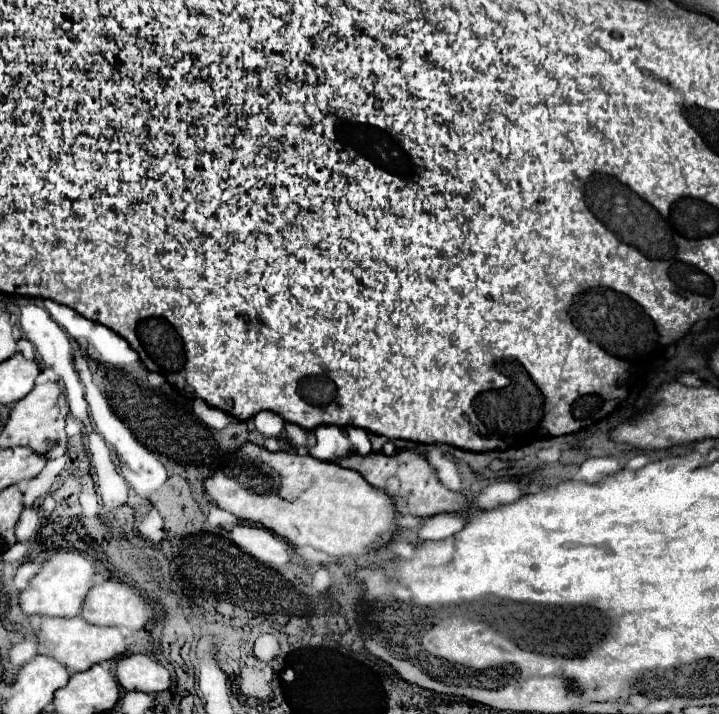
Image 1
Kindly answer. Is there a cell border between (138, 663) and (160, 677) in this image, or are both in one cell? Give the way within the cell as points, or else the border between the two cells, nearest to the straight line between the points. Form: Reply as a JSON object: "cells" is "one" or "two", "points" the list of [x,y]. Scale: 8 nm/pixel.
{"cells":"one","points":[[149,667]]}

